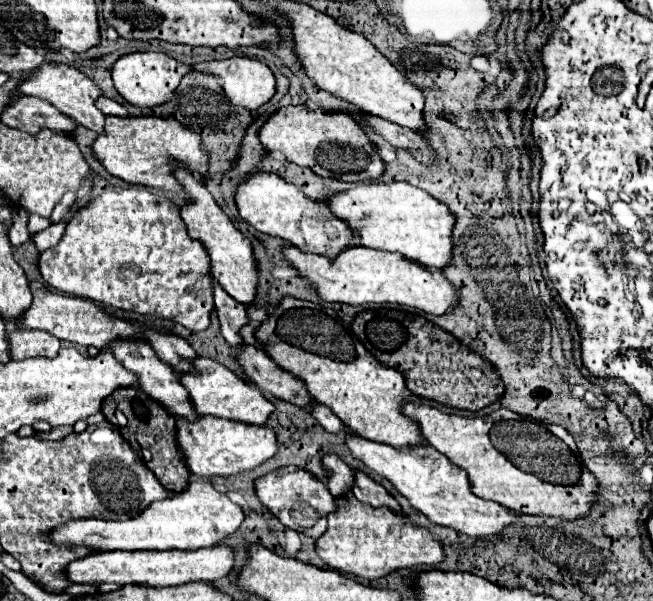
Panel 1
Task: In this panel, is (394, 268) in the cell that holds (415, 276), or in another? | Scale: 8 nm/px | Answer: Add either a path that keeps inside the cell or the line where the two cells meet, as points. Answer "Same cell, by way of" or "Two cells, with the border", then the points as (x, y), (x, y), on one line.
Same cell, by way of (404, 272)

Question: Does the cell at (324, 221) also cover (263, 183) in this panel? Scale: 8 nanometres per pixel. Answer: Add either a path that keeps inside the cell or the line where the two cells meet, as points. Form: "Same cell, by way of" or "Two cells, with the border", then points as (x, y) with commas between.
Same cell, by way of (311, 211)

